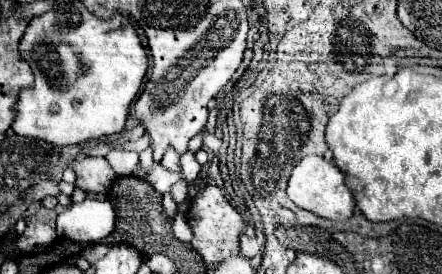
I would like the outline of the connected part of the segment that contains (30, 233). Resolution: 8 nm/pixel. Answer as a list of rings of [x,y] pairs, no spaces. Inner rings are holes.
[[[34,222],[34,224],[28,224],[26,230],[16,238],[16,246],[18,246],[18,250],[24,252],[30,246],[48,246],[54,240],[56,240],[54,228],[50,228],[48,224],[42,224],[42,222]]]

